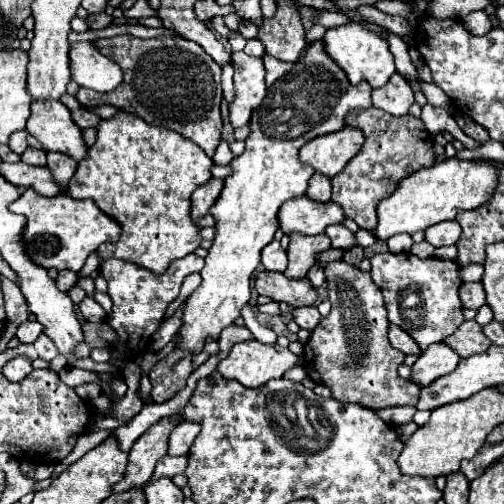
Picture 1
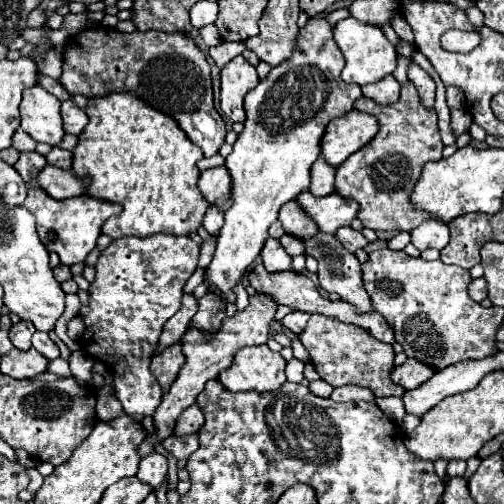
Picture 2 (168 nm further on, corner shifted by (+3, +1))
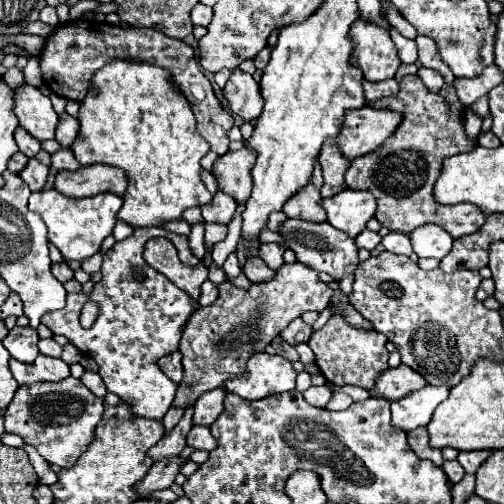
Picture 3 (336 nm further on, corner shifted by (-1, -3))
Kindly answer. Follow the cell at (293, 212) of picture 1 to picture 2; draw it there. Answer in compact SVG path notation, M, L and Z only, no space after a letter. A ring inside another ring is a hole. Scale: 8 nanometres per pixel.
M301 192L297 200L305 208L305 212L317 222L319 230L331 234L335 234L343 226L351 226L359 212L359 204L355 200L343 198L337 192L323 198L315 198L311 192Z

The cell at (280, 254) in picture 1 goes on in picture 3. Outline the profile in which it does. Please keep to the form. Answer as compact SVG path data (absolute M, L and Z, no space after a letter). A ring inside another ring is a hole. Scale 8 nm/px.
M261 244L259 246L259 256L261 256L261 260L265 260L265 264L271 270L279 270L283 266L283 252L285 252L285 248L279 244Z

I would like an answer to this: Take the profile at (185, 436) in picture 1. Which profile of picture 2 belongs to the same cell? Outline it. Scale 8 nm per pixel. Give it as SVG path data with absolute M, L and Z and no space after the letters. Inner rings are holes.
M193 404L193 406L189 406L189 408L177 418L175 434L177 434L177 436L195 434L195 432L199 432L199 428L203 426L203 422L205 422L203 410L199 408L199 404Z

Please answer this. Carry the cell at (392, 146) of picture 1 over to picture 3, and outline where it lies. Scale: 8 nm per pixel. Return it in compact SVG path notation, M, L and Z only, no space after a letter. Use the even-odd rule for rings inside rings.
M405 76L401 80L401 92L397 96L371 102L371 108L395 110L403 116L397 130L375 150L361 158L355 158L345 174L345 184L351 190L367 190L377 200L375 218L381 226L391 232L411 234L423 224L437 224L447 230L453 238L461 238L479 230L485 222L481 210L471 204L457 206L439 206L433 200L433 184L439 178L441 162L449 156L469 152L477 144L467 140L463 132L465 108L461 102L449 106L439 94L433 94L425 88L421 78Z

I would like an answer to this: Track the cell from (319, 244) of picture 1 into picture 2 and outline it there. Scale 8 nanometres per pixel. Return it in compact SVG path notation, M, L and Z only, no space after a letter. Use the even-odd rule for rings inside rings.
M297 198L291 200L289 204L283 204L283 208L279 210L279 220L281 220L285 232L291 236L297 236L297 238L303 238L307 234L315 234L319 230L317 224L303 212Z

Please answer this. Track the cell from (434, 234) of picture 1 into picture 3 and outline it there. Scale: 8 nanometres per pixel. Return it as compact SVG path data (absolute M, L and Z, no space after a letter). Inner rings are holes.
M419 226L409 236L411 236L413 252L419 258L437 258L437 260L441 260L443 256L447 256L451 252L453 238L449 236L449 232L445 232L439 226Z

